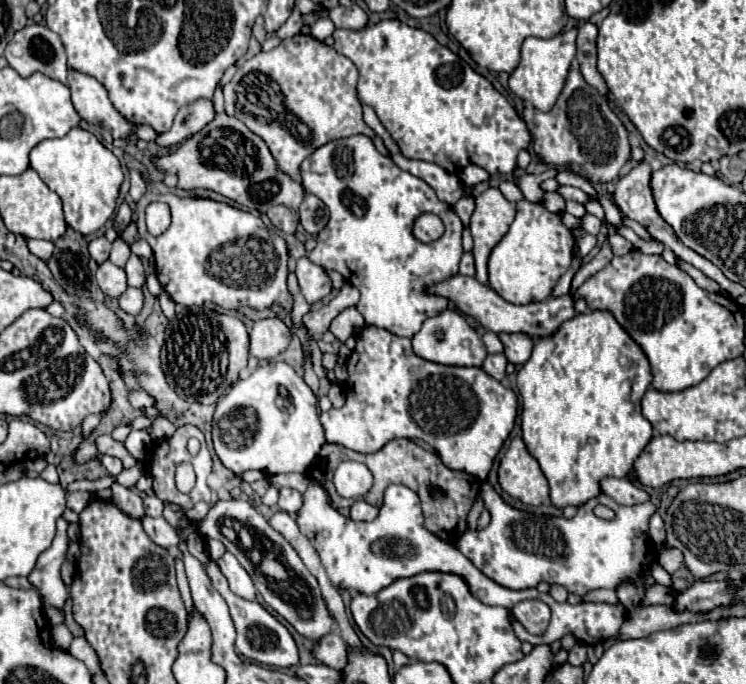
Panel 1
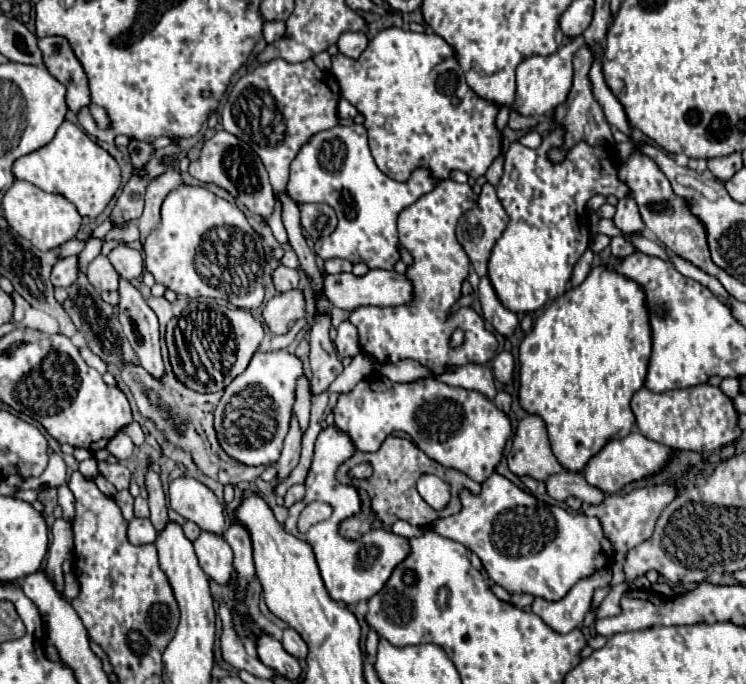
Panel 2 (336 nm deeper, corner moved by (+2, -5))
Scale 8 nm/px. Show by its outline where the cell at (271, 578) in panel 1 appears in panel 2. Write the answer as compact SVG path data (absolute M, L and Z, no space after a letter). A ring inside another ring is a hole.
M188 476L172 480L168 500L172 510L198 524L204 532L212 532L216 536L224 534L224 504L200 480Z

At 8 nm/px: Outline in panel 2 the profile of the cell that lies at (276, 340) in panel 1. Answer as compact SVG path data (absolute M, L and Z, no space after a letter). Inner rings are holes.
M300 290L284 292L264 304L264 326L280 336L286 334L304 316L304 294Z

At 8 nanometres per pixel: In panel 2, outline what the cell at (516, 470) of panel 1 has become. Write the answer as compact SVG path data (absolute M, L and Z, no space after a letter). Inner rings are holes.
M526 416L520 420L514 434L512 450L508 454L508 468L520 478L530 476L540 482L546 482L552 474L562 472L562 466L550 450L542 418Z

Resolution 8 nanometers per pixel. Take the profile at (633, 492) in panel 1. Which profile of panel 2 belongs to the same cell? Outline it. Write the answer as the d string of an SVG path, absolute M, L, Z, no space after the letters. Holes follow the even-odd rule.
M560 472L548 478L546 490L548 490L548 496L552 496L554 500L566 500L568 496L574 496L590 506L598 506L606 498L606 494L600 488L586 482L584 474L572 474L572 472L570 474Z

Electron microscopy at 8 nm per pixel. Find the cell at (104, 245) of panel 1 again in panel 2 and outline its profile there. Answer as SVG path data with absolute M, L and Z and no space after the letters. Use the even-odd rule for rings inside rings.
M68 256L60 262L56 262L56 266L52 268L52 284L54 286L72 286L74 280L80 274L80 264L78 264L78 256Z

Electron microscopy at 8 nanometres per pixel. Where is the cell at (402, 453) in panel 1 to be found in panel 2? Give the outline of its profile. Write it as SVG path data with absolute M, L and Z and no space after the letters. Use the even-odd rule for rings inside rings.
M388 436L384 440L384 444L380 446L378 452L356 452L350 460L346 460L338 472L336 472L336 478L340 484L352 484L356 488L364 488L370 496L370 508L374 510L376 518L384 524L384 526L392 526L396 520L406 520L410 522L412 526L416 528L432 528L434 522L438 518L446 518L446 516L452 516L456 512L460 512L462 504L460 504L460 494L462 490L470 490L472 494L480 492L480 484L470 480L468 476L464 476L462 472L456 472L456 470L450 470L450 468L444 468L440 466L438 462L430 460L420 448L416 448L410 440L404 440L404 438L396 438L396 436ZM360 462L368 462L372 468L374 468L374 474L368 478L368 480L352 480L348 478L348 468L352 468L354 464L360 464ZM426 472L436 472L438 478L446 480L450 486L452 486L452 512L436 512L432 510L424 500L422 496L418 494L416 490L416 480L426 474Z

